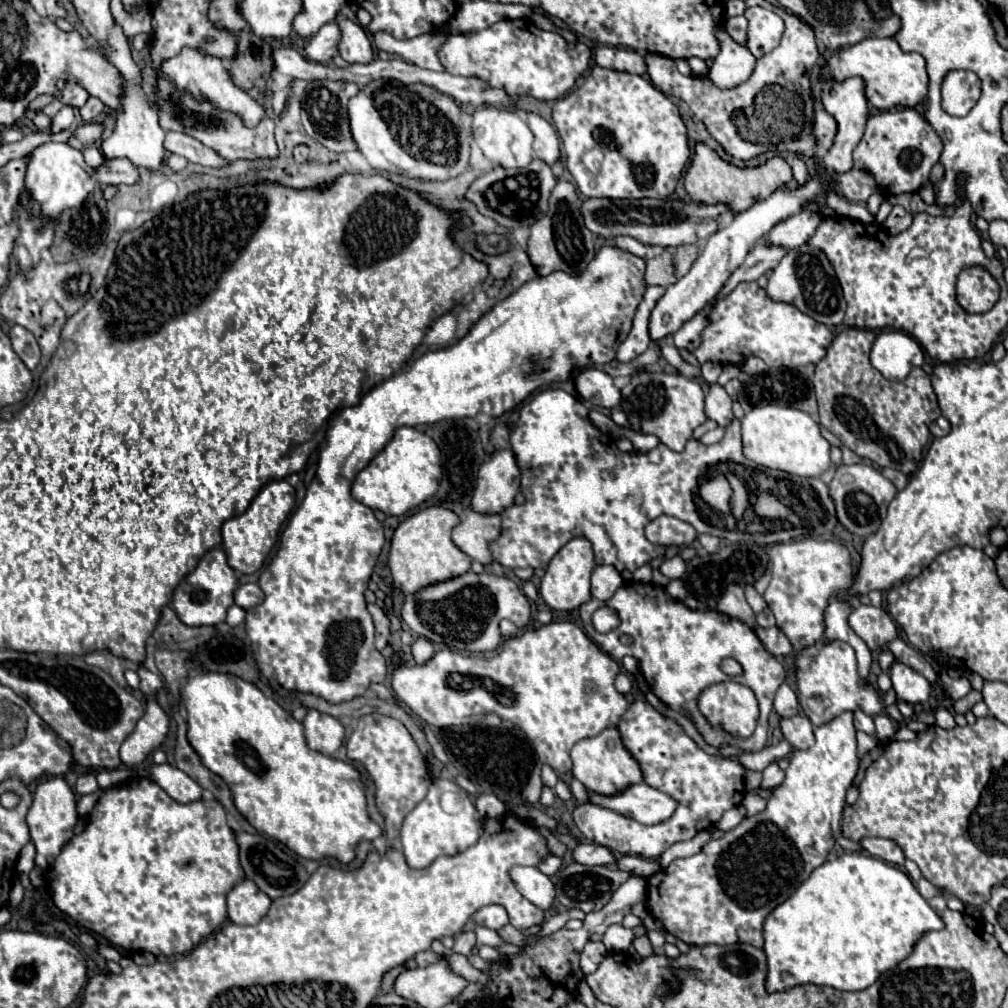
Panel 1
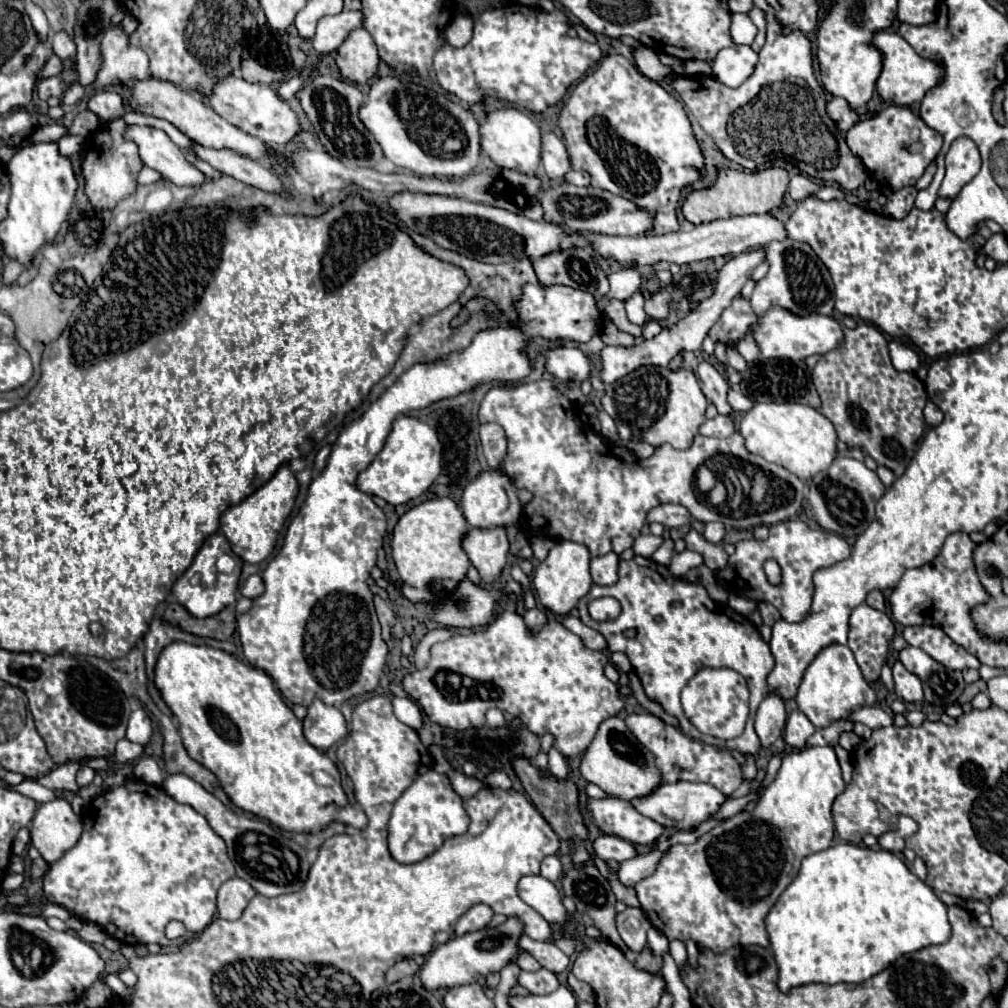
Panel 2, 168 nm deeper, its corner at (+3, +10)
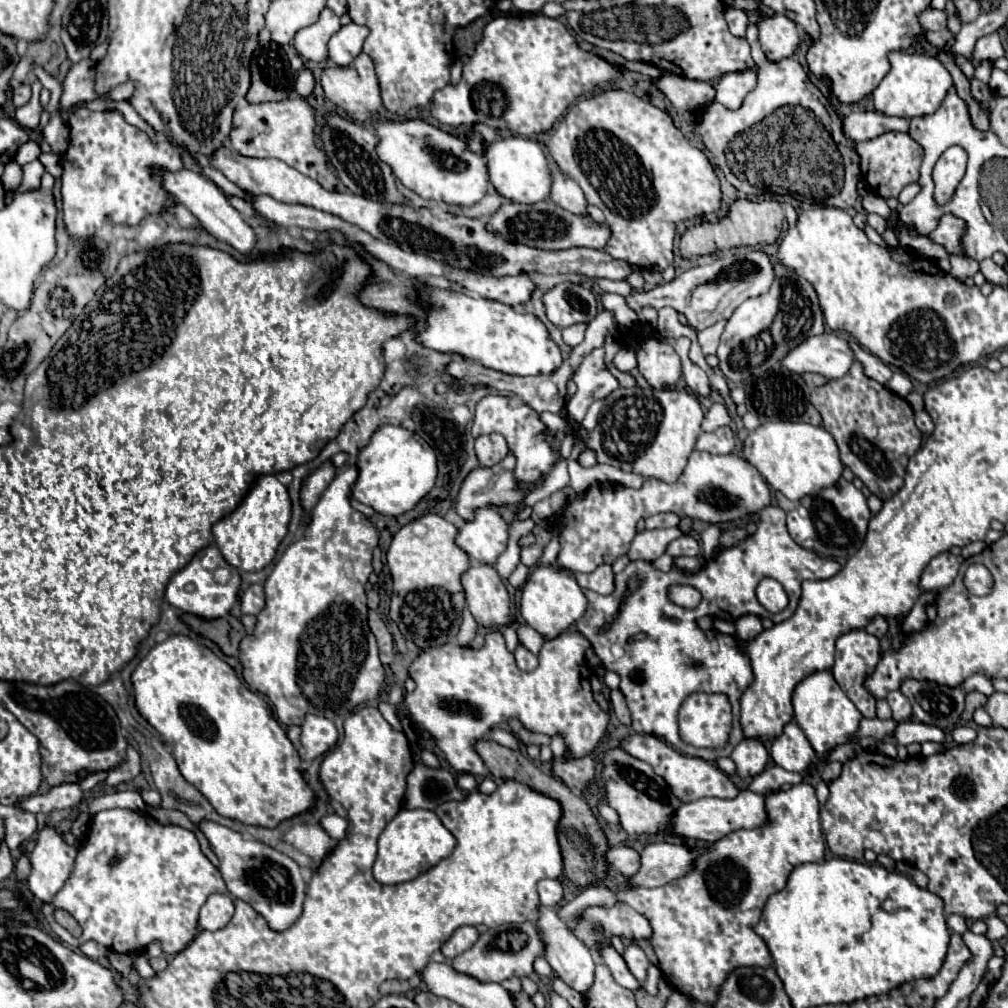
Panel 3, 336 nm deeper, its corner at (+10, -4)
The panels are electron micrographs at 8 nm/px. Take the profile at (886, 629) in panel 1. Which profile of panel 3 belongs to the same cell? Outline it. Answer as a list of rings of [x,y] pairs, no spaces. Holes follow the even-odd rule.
[[[854,629],[836,639],[836,663],[832,667],[832,673],[842,687],[842,691],[852,699],[852,703],[860,709],[864,717],[876,717],[876,699],[874,695],[864,687],[866,677],[874,673],[874,667],[880,661],[880,641],[866,633],[864,629]]]

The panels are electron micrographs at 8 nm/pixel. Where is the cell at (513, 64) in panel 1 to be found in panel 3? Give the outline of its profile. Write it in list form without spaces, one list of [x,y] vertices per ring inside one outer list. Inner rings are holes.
[[[542,15],[496,17],[482,33],[476,51],[464,57],[460,83],[448,83],[432,97],[432,115],[444,125],[486,123],[510,129],[514,135],[534,137],[548,131],[560,115],[584,93],[618,77],[618,69],[576,47],[576,39],[558,19]]]

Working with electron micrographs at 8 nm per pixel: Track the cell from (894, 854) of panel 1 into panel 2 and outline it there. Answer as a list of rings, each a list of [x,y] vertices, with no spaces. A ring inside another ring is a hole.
[[[887,831],[879,837],[879,845],[891,853],[901,853],[903,851],[903,835],[899,831]]]

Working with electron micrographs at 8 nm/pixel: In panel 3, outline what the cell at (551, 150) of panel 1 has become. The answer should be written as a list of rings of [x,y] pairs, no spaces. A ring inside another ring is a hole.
[[[552,171],[550,199],[570,213],[586,213],[586,199],[582,189],[560,171]]]

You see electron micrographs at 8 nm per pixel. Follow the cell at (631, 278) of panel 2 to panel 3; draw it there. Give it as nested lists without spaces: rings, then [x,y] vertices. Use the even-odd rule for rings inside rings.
[[[574,323],[574,325],[566,327],[566,329],[562,329],[562,337],[564,337],[564,341],[568,345],[574,347],[574,345],[578,345],[578,343],[584,341],[586,329],[588,329],[588,323]]]

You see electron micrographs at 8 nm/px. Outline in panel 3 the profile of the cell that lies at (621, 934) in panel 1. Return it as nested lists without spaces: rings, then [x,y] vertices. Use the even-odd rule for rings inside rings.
[[[628,943],[628,945],[624,947],[622,957],[624,957],[630,973],[642,983],[642,981],[646,979],[646,969],[648,969],[648,965],[650,965],[646,953],[644,953],[636,943]]]

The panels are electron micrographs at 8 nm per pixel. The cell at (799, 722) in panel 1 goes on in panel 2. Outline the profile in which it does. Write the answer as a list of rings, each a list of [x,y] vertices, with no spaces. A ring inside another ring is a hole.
[[[791,711],[789,717],[787,717],[787,723],[785,723],[785,733],[783,733],[783,739],[789,747],[793,749],[803,749],[807,745],[807,739],[815,733],[815,727],[813,723],[799,711]]]

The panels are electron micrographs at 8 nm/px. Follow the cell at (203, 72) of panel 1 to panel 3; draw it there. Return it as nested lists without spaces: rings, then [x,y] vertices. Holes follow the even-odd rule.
[[[302,97],[286,99],[280,103],[242,103],[242,107],[234,111],[228,139],[236,153],[246,157],[276,157],[332,191],[336,187],[336,175],[330,169],[324,153],[314,143],[314,127],[314,111]]]

